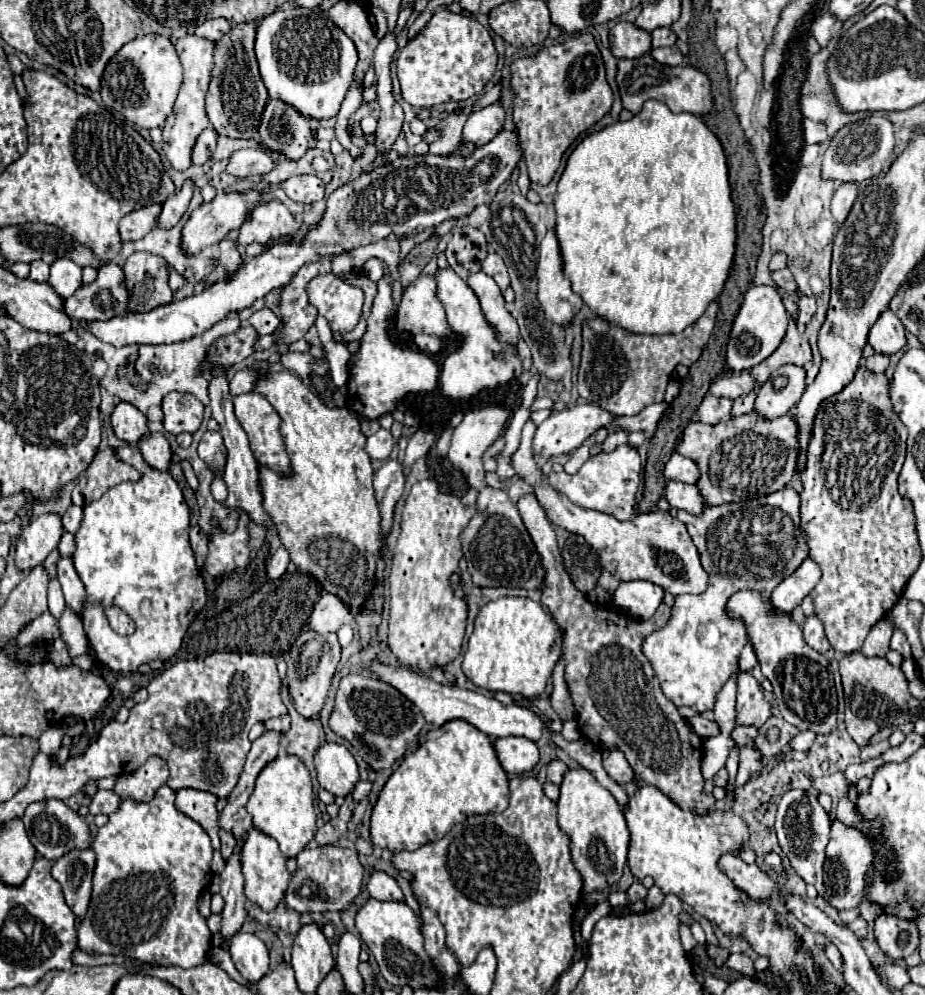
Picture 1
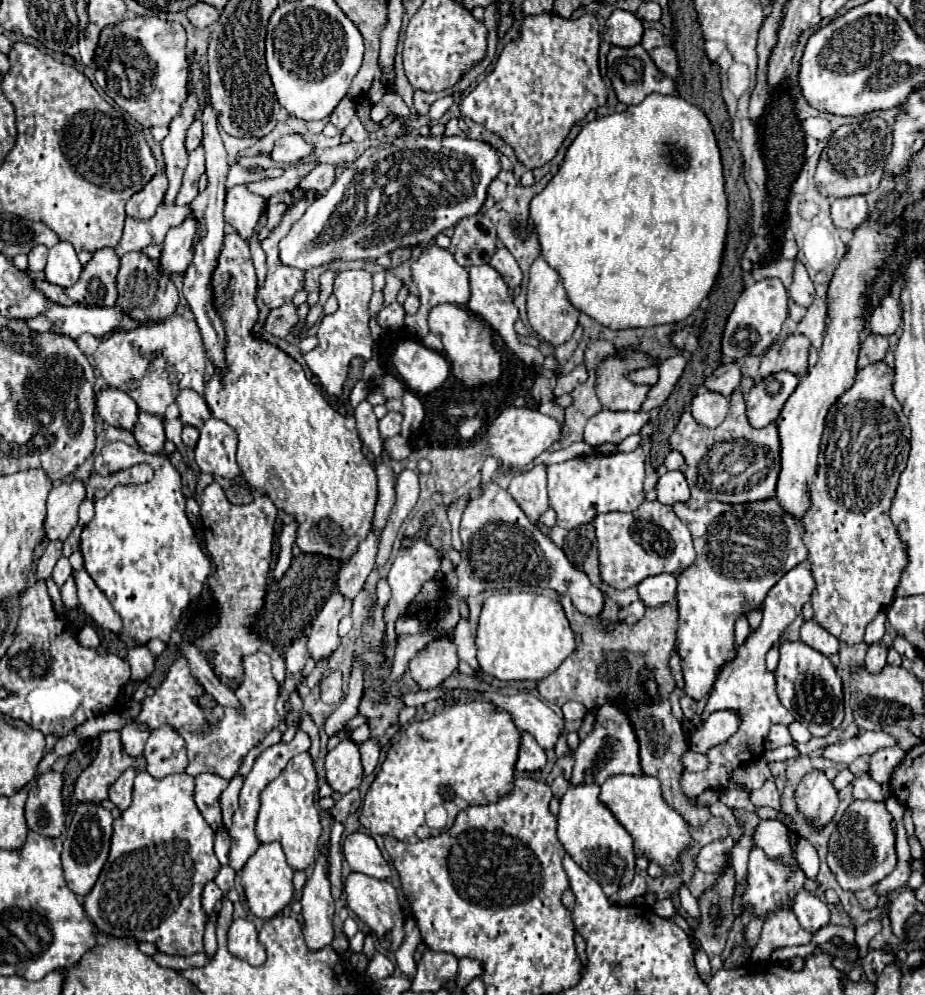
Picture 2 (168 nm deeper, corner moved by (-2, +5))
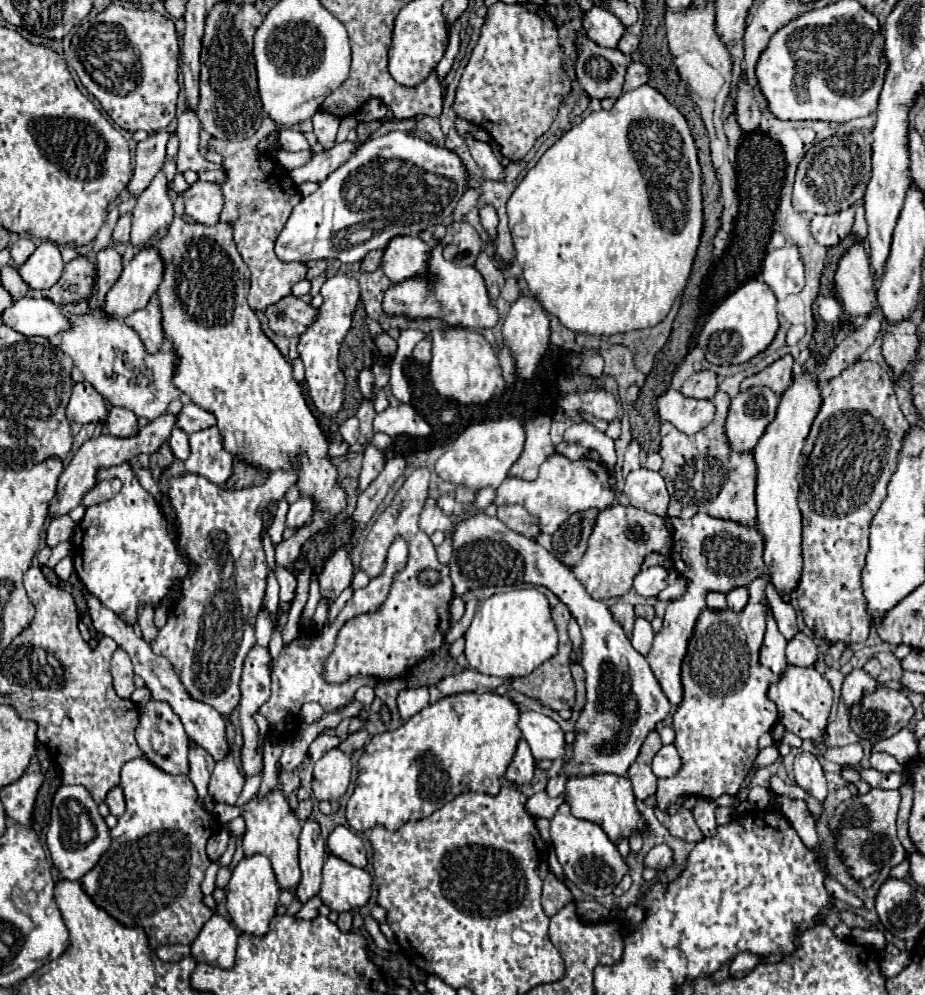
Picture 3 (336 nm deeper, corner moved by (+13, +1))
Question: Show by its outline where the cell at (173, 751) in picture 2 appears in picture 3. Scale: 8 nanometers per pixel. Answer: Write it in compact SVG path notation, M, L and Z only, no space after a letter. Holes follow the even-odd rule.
M151 700L139 716L139 726L135 730L135 738L137 738L137 746L143 750L143 756L151 764L157 764L157 768L161 768L163 772L167 772L167 774L187 774L189 772L189 764L187 764L189 738L183 730L181 720L177 718L177 714L173 714L169 704Z

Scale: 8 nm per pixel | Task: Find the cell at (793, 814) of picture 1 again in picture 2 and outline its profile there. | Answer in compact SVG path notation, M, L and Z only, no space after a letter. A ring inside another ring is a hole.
M812 770L802 778L796 790L796 800L798 808L818 828L826 826L838 810L838 792L822 770Z

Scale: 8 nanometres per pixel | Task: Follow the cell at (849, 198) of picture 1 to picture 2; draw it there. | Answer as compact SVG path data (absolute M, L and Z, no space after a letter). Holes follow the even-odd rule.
M850 196L844 200L832 202L832 220L836 228L854 232L868 218L868 204L864 196Z

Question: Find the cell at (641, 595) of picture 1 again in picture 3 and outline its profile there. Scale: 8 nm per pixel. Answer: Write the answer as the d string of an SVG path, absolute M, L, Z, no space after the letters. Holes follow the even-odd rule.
M661 566L641 570L635 576L633 588L643 598L657 598L657 594L667 588L667 570Z

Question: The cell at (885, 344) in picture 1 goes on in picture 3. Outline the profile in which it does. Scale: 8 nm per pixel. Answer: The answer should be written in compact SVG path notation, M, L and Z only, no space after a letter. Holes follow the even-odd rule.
M863 242L853 244L839 260L839 268L835 272L835 290L851 320L869 316L869 312L877 308L875 278L869 272Z

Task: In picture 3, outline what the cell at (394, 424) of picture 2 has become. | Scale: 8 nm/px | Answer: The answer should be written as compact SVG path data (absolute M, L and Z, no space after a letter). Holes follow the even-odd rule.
M407 404L389 406L385 412L377 414L373 420L375 432L385 432L389 436L411 434L411 436L427 436L431 432L429 424Z

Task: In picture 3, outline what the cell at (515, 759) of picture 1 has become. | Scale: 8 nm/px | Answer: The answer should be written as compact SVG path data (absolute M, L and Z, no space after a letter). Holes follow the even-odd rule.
M521 738L517 744L517 752L505 772L505 778L515 784L527 784L533 780L533 770L535 770L535 760L531 756L529 744L525 742L525 738Z

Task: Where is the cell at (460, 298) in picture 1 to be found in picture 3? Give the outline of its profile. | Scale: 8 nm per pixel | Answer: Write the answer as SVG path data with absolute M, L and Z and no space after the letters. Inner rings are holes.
M399 236L389 242L381 266L393 284L401 284L409 278L431 278L429 260L431 248L419 236Z

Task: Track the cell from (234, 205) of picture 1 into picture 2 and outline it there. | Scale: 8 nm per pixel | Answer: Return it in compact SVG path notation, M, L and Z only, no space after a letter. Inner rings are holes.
M188 218L184 224L172 228L166 234L160 250L160 270L170 274L184 274L192 262L192 244L196 242L196 220Z

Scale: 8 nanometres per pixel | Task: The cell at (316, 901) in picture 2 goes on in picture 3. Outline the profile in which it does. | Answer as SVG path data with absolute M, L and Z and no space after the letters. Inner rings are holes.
M307 820L303 824L301 836L299 836L299 864L301 864L301 882L295 888L295 894L301 904L311 900L319 894L321 888L321 868L325 862L327 850L325 840L321 836L319 824Z

